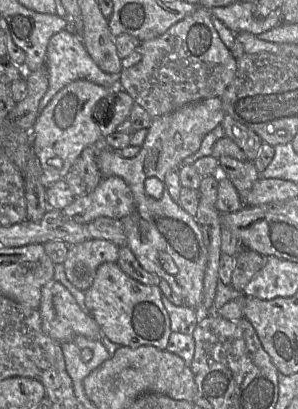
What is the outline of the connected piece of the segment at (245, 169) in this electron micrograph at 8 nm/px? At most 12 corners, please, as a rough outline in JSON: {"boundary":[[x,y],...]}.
{"boundary":[[218,158],[220,172],[233,183],[245,206],[260,177],[254,163]]}

